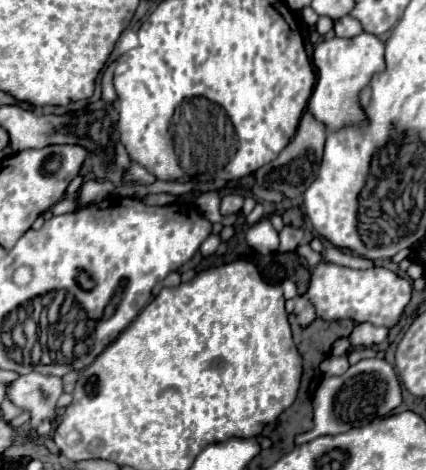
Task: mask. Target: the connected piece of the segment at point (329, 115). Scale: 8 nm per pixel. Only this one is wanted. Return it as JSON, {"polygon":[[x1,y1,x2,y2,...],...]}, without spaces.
{"polygon":[[360,34,356,38,328,38,322,40,312,54,318,74,314,92,308,102,308,112,326,126,326,130,342,130,342,126,366,126,366,112,360,106,358,94,376,72,386,68,384,42,374,34]]}

